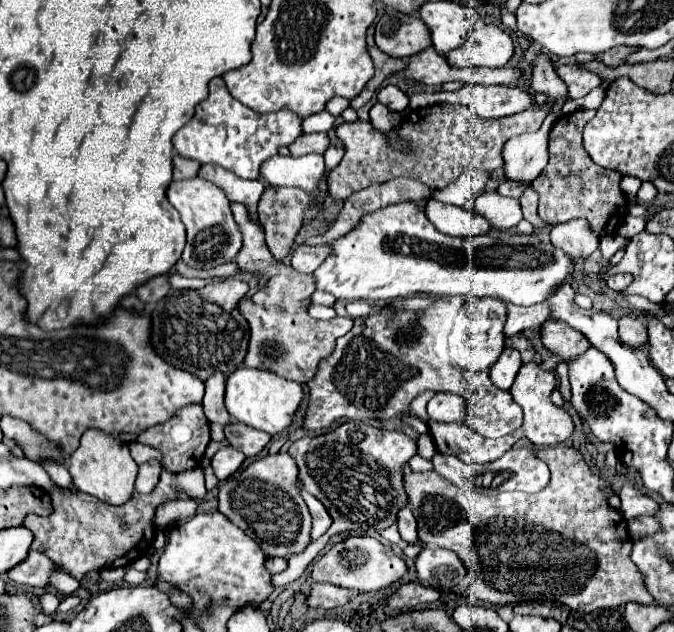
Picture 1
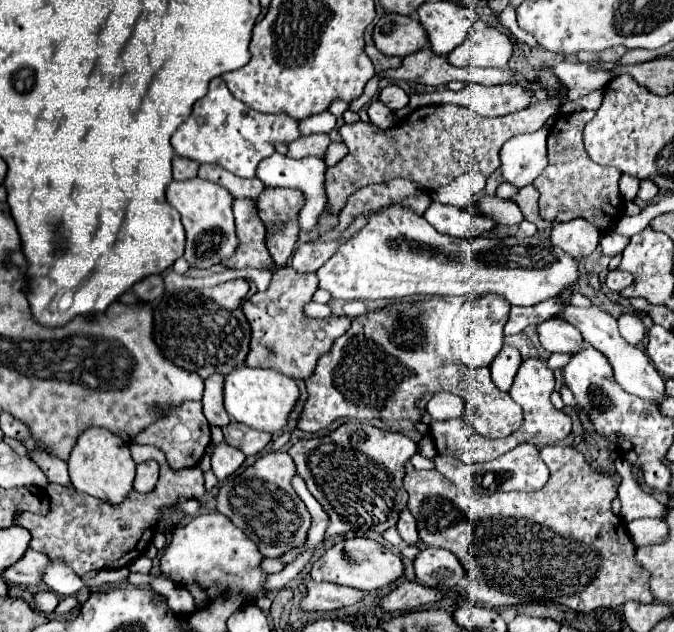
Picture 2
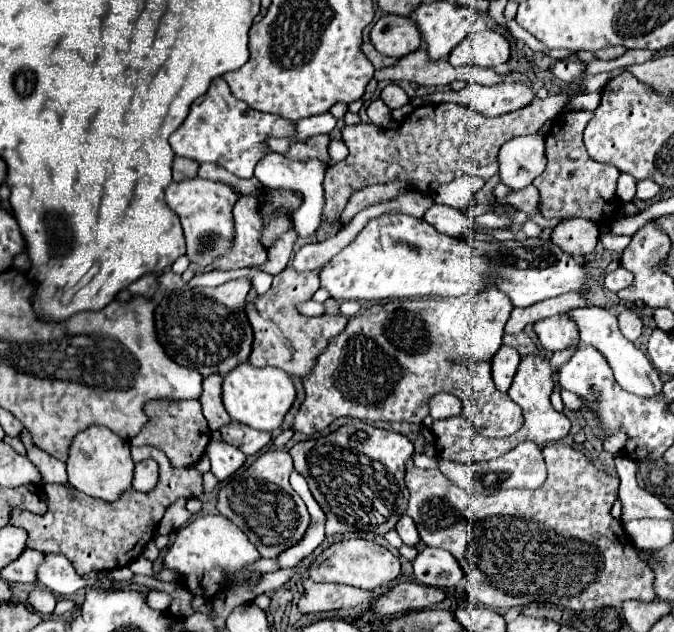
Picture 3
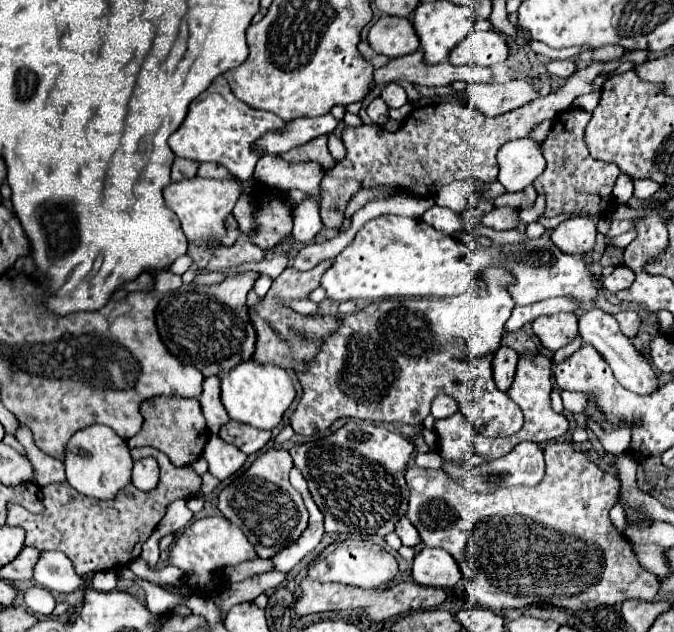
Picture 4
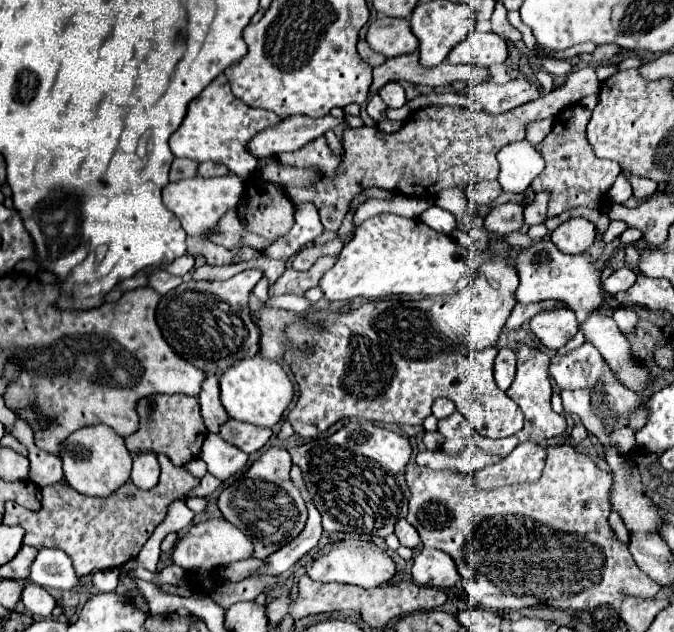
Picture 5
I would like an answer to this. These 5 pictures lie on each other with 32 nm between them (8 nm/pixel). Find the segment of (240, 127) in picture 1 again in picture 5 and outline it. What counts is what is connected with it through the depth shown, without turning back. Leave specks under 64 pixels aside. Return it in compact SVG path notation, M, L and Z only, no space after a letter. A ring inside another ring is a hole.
M220 74L188 106L184 122L170 136L170 150L178 158L190 158L196 162L224 162L242 180L248 180L256 170L256 158L246 152L246 144L256 132L276 124L278 120L280 118L272 110L254 110L246 106L242 100L238 100L230 92L228 78Z

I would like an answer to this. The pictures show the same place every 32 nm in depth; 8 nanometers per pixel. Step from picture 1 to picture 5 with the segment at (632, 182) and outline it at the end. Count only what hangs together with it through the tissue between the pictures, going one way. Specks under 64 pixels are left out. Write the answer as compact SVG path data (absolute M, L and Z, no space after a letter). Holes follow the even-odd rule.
M620 174L620 176L616 178L616 182L612 184L612 188L608 190L608 198L610 198L614 204L622 204L622 202L626 202L630 196L632 196L632 188L630 188L628 180Z

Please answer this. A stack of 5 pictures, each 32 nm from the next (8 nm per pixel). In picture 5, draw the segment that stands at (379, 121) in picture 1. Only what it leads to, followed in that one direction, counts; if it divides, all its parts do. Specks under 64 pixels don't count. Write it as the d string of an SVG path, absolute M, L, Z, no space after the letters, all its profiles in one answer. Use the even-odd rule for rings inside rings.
M374 94L370 100L368 100L368 106L366 106L366 110L368 110L368 114L376 120L376 122L380 122L380 120L384 120L384 112L386 112L386 104L380 100L380 96L378 94Z

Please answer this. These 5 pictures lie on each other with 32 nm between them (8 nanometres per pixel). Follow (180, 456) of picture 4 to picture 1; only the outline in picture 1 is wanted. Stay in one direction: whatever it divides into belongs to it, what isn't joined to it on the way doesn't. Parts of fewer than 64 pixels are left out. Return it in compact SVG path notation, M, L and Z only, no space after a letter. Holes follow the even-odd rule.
M188 404L188 406L180 408L180 412L176 412L176 416L172 416L172 420L166 420L164 424L156 424L156 426L144 430L136 438L136 442L158 448L164 454L164 466L170 472L192 470L192 468L200 466L200 462L204 458L204 450L210 442L210 424L202 412L202 404Z

